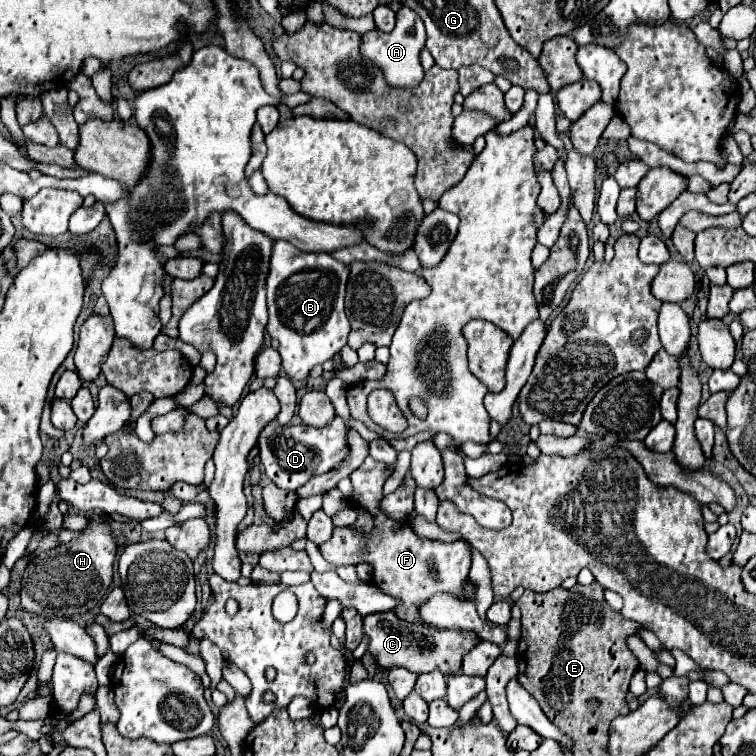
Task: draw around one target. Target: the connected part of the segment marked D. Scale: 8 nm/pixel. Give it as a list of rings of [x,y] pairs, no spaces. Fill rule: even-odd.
[[[336,416],[324,428],[312,428],[312,426],[304,426],[304,424],[280,428],[276,424],[276,420],[270,422],[262,430],[260,440],[258,440],[260,460],[266,468],[266,476],[284,490],[298,490],[310,478],[334,470],[338,464],[342,464],[348,458],[346,434],[348,434],[348,428],[340,416]]]

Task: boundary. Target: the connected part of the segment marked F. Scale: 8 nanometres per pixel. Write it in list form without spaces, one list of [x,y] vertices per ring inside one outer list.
[[[366,458],[360,468],[356,468],[350,474],[354,494],[352,500],[360,512],[358,520],[352,526],[346,528],[334,528],[334,534],[328,542],[320,544],[320,552],[326,562],[334,566],[346,566],[346,564],[360,564],[368,562],[372,564],[372,582],[376,582],[378,588],[384,592],[396,596],[402,600],[400,608],[394,608],[394,612],[402,620],[420,620],[416,608],[420,602],[428,600],[436,592],[452,592],[456,596],[464,598],[474,598],[468,596],[462,590],[464,580],[468,578],[468,570],[472,564],[472,554],[470,554],[470,544],[466,540],[456,540],[456,542],[432,542],[424,540],[414,534],[410,524],[406,520],[390,520],[384,516],[378,508],[382,500],[382,486],[390,472],[376,462],[374,458]]]

